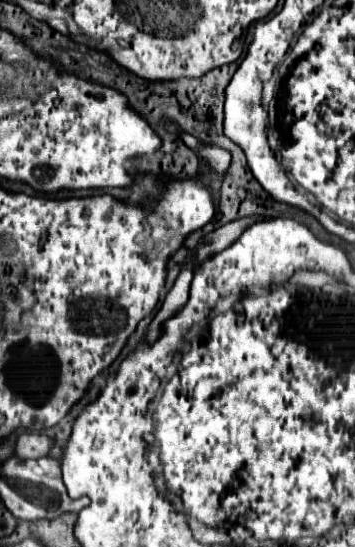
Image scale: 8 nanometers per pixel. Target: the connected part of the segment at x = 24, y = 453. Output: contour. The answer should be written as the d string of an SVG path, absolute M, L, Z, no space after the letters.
M23 433L17 437L17 457L19 459L39 459L47 455L51 439L43 433Z

